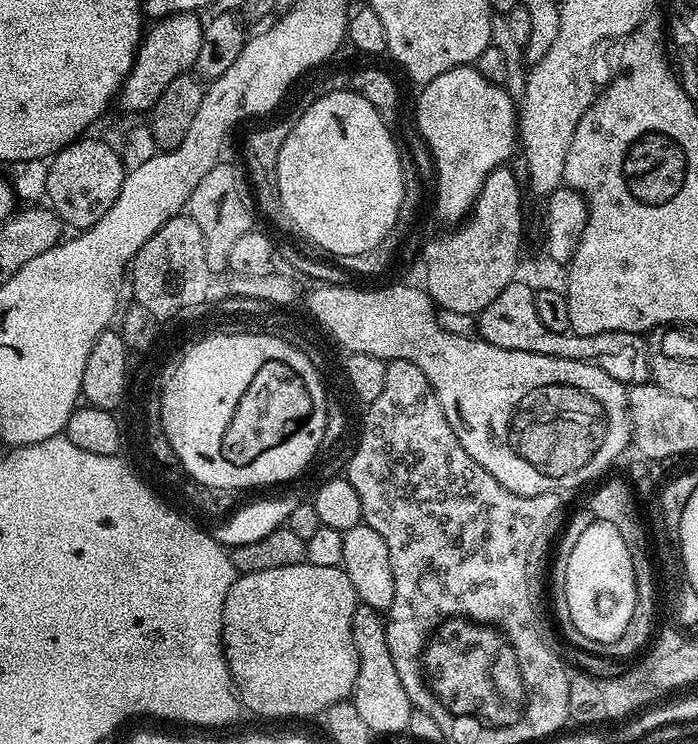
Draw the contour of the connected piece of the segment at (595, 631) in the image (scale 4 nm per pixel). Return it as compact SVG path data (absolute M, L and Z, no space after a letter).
M593 519L592 524L586 526L586 530L582 530L582 534L578 534L578 538L574 542L574 550L570 550L570 558L566 558L566 562L562 566L562 572L564 572L564 604L568 607L567 623L581 631L587 638L594 639L596 642L608 643L620 638L626 626L629 625L630 616L634 611L636 590L634 568L631 566L629 551L626 550L622 534L618 532L617 527L612 526L610 522Z

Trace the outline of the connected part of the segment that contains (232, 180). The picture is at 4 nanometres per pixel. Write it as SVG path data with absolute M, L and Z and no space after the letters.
M217 162L210 174L206 174L206 178L202 178L198 186L194 186L194 194L190 194L186 209L187 215L198 222L198 230L202 230L202 238L206 242L206 266L212 274L228 272L230 250L234 247L234 242L242 238L242 234L253 231L252 219L256 216L257 208L254 189L245 169L224 163Z

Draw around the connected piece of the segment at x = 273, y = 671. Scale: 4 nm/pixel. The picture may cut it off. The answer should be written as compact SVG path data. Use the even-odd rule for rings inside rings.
M305 562L294 566L282 566L278 570L258 570L237 575L226 594L222 642L232 687L236 689L237 697L242 698L243 707L248 712L254 708L260 708L260 712L265 712L265 714L280 714L283 718L290 718L290 716L312 716L315 712L324 714L335 703L347 701L353 695L358 678L358 650L354 646L354 630L352 629L352 619L357 607L356 591L348 575L344 573L343 567L314 566Z

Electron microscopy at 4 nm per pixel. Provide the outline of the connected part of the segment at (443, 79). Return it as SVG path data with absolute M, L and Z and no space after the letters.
M465 66L446 70L446 74L438 74L430 83L419 89L420 97L416 100L414 119L416 128L432 153L436 166L436 208L444 216L467 217L476 203L478 194L486 182L486 178L494 169L509 163L512 151L518 148L518 104L508 89L486 82L482 74L478 74L475 66Z

